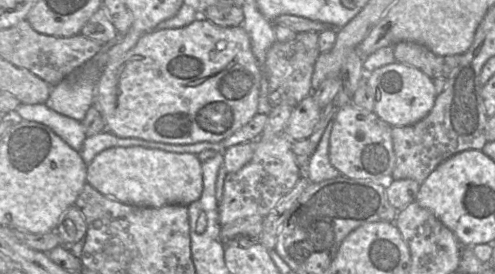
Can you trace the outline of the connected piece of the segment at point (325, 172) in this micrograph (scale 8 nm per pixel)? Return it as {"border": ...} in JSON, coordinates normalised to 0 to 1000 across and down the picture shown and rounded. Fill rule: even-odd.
{"border":[[[675,434],[663,445],[663,456],[651,493],[651,504],[630,558],[616,639],[628,668],[642,668],[655,657],[673,653],[687,642],[687,628],[665,588],[665,515],[675,453]]]}

